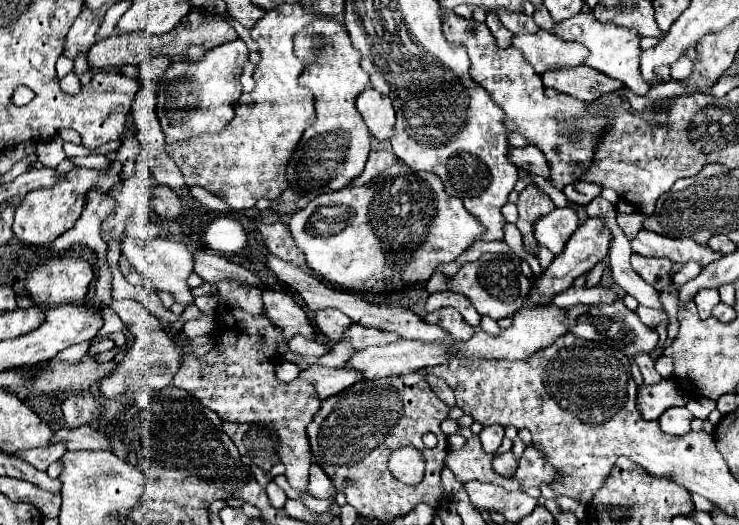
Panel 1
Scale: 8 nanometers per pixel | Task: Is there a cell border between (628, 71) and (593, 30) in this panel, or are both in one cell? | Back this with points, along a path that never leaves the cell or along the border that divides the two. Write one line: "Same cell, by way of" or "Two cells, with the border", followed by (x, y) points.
Same cell, by way of (624, 63)

